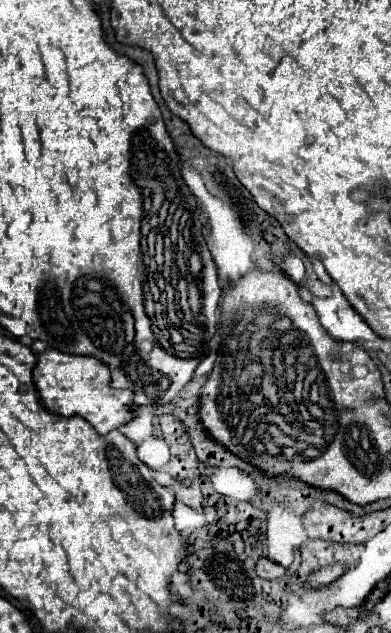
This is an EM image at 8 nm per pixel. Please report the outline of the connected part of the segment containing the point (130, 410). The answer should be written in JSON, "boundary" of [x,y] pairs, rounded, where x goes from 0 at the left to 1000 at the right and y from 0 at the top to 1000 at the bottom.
{"boundary":[[[146,553],[105,556],[84,581],[84,607],[95,613],[105,638],[125,651],[151,657],[207,657],[253,686],[274,686],[294,676],[309,676],[345,657],[355,645],[335,632],[335,619],[284,613],[279,581],[263,572],[248,572],[243,566],[223,562],[187,562]]]}

